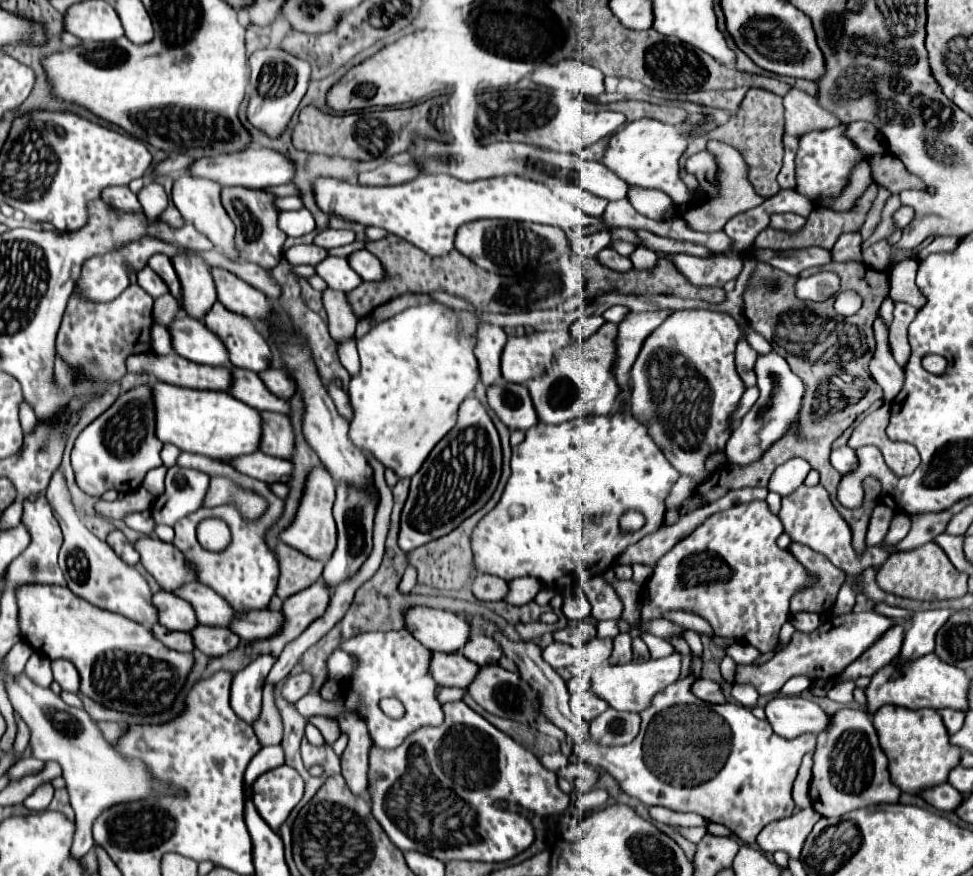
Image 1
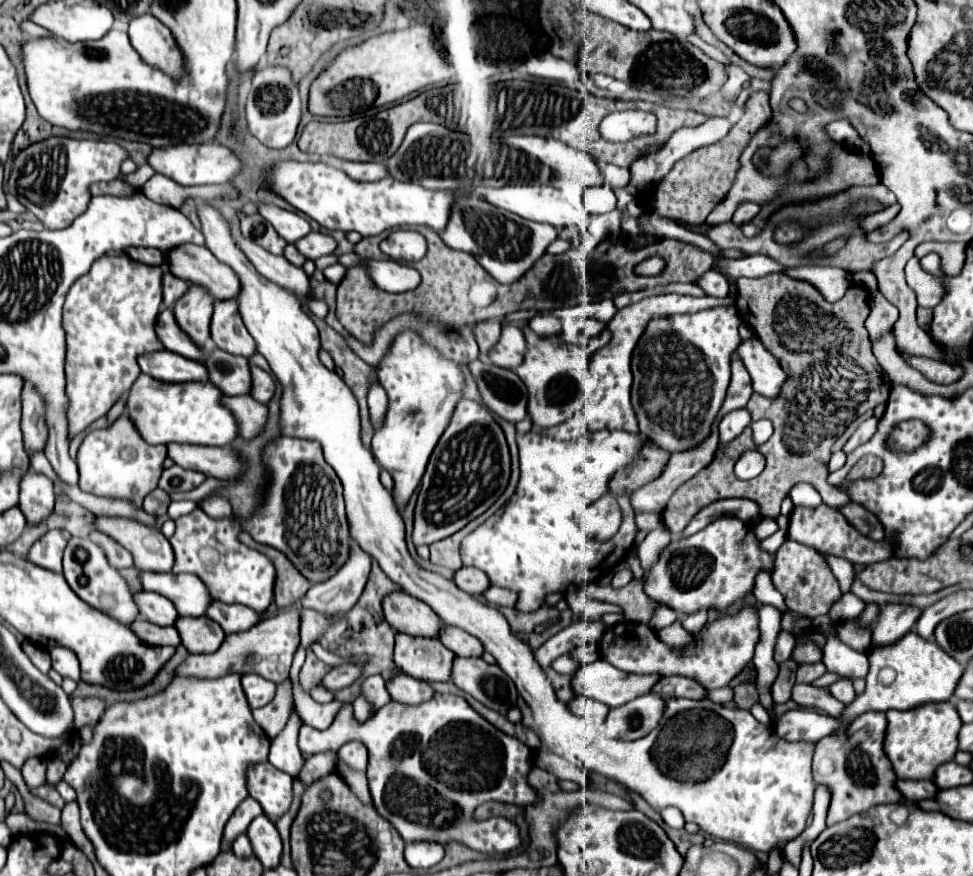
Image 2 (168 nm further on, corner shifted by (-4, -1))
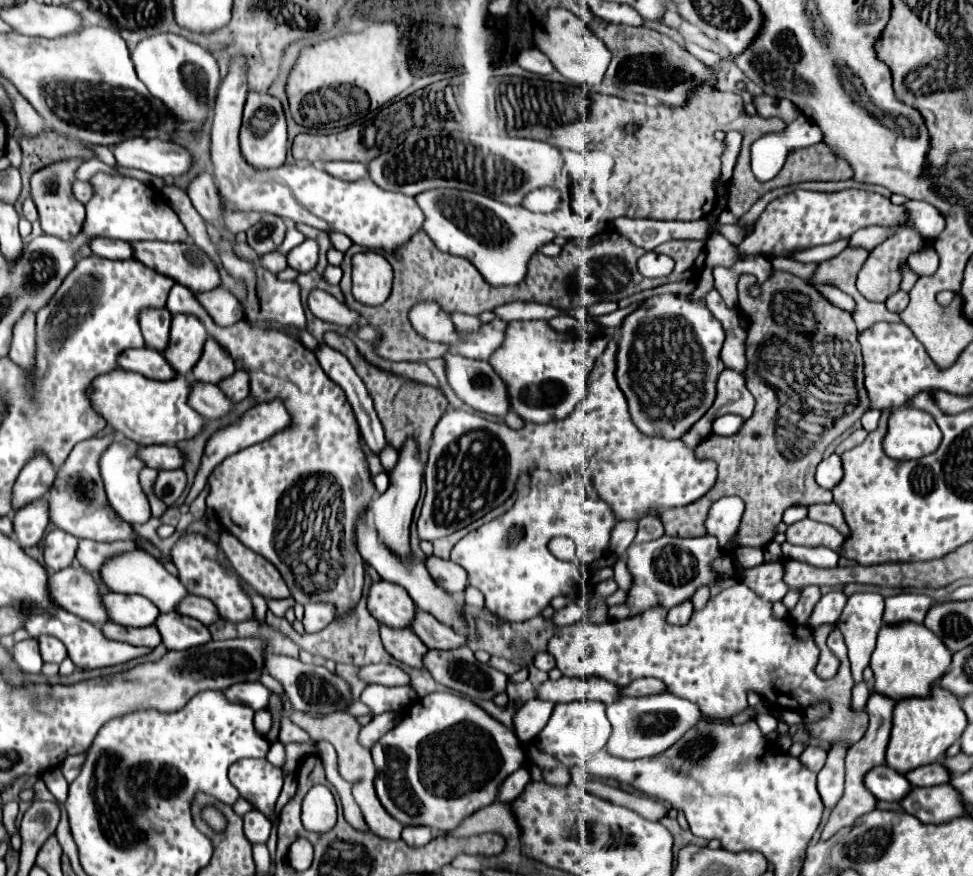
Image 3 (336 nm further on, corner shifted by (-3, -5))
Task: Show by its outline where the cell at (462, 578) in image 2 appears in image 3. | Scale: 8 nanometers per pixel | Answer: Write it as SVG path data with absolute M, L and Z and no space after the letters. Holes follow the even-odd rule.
M436 555L426 557L424 565L426 565L430 577L440 587L444 587L444 591L448 591L448 593L462 593L464 591L468 579L466 579L466 571L460 565L448 561L448 559L440 559Z

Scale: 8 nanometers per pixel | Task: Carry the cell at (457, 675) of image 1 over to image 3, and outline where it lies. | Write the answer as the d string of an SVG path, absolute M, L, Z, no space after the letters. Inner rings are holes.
M380 625L380 639L384 649L400 663L410 667L422 667L422 655L428 651L412 629L394 629Z

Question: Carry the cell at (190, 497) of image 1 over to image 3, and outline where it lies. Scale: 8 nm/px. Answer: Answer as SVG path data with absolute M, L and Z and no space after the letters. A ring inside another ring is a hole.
M182 469L174 471L160 471L154 481L154 493L158 499L162 499L168 507L174 505L174 501L182 495L186 487L186 475Z

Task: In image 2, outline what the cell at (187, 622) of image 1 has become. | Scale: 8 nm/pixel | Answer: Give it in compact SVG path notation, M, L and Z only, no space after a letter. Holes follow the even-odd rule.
M141 591L141 593L135 593L135 599L141 611L141 617L145 617L147 621L157 623L161 627L173 627L177 623L179 613L167 597L151 591Z

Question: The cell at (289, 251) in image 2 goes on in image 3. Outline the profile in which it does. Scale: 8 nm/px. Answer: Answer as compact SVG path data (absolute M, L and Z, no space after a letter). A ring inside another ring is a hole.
M266 253L260 257L260 267L272 271L272 273L278 273L282 269L286 269L286 257L280 255L280 253Z

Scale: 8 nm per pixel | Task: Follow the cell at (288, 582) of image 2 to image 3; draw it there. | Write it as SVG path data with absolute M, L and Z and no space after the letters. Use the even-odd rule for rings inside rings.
M220 533L220 549L232 563L234 571L262 597L266 599L284 599L290 597L290 591L272 563L262 555L244 547L232 533Z

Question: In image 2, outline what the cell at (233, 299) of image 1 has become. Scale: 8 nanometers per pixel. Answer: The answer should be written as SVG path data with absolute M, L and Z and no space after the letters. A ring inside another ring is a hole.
M189 245L189 247L179 247L177 251L169 251L169 269L175 277L203 285L215 299L235 299L241 293L241 283L237 279L237 275L233 273L231 267L227 267L225 263L217 261L211 251L207 247L197 247L197 245Z

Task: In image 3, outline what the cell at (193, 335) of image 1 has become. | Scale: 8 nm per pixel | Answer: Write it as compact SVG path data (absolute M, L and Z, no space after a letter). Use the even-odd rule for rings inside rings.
M142 309L140 311L140 329L146 341L146 347L164 351L168 345L172 315L168 309Z

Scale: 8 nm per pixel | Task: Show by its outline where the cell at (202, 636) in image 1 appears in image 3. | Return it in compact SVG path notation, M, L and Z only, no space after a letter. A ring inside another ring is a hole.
M162 613L158 615L154 625L158 627L166 649L182 651L210 641L210 633L206 625L180 613Z

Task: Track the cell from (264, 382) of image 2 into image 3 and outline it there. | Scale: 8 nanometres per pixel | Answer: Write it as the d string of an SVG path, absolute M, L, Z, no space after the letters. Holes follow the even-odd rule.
M236 369L230 377L222 379L218 383L218 387L222 389L224 395L228 395L230 401L242 401L250 395L250 387L248 387L248 373L242 369Z

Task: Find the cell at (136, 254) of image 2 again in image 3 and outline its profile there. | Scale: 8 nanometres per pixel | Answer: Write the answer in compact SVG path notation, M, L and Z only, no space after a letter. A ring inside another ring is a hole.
M106 237L92 239L90 249L94 255L106 257L106 259L128 259L128 257L132 257L130 245L124 241L118 241L118 239L106 239Z

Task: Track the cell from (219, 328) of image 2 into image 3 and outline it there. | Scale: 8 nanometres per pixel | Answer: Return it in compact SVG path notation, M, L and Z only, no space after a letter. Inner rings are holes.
M222 285L216 287L214 291L204 291L198 293L196 299L202 303L202 307L212 315L212 319L216 321L216 325L220 327L228 327L240 319L244 319L244 309L242 305L236 301L236 297L224 289Z

